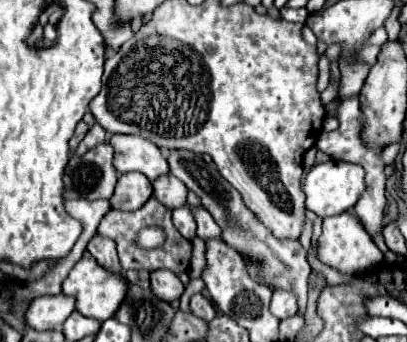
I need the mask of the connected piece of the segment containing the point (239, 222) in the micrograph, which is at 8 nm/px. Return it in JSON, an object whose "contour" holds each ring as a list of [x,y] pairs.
{"contour":[[[171,149],[167,155],[167,163],[171,169],[171,175],[181,179],[189,191],[193,191],[203,207],[213,215],[213,219],[223,227],[223,239],[227,239],[229,247],[235,247],[237,251],[251,251],[251,255],[263,255],[263,263],[267,263],[267,271],[275,275],[275,287],[273,289],[293,289],[299,297],[299,311],[307,305],[307,277],[311,273],[311,267],[307,263],[305,251],[301,243],[291,241],[279,241],[271,233],[265,231],[265,227],[255,221],[255,215],[243,207],[241,195],[219,175],[217,167],[213,163],[205,163],[201,155],[195,155],[193,151],[185,149]]]}

